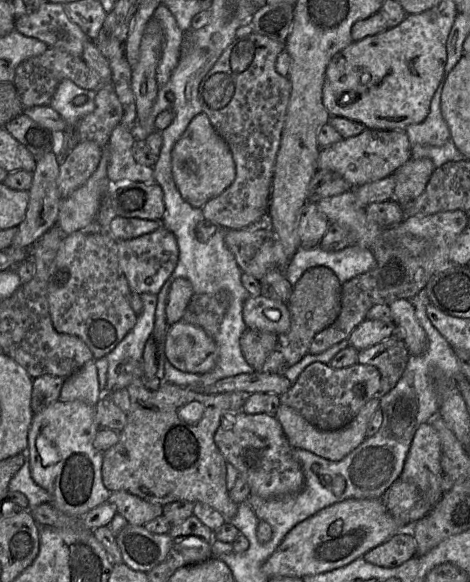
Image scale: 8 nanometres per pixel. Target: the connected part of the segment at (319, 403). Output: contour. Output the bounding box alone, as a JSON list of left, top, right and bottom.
[280,362,381,431]

